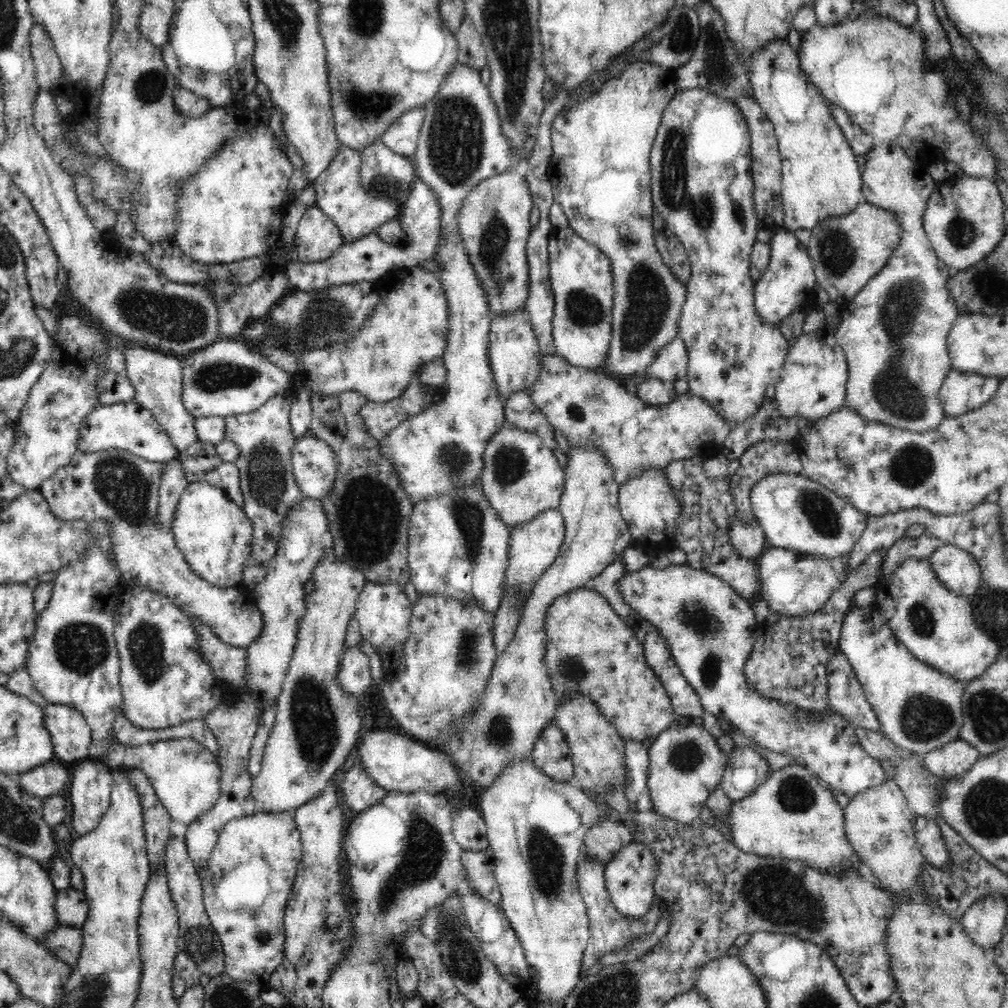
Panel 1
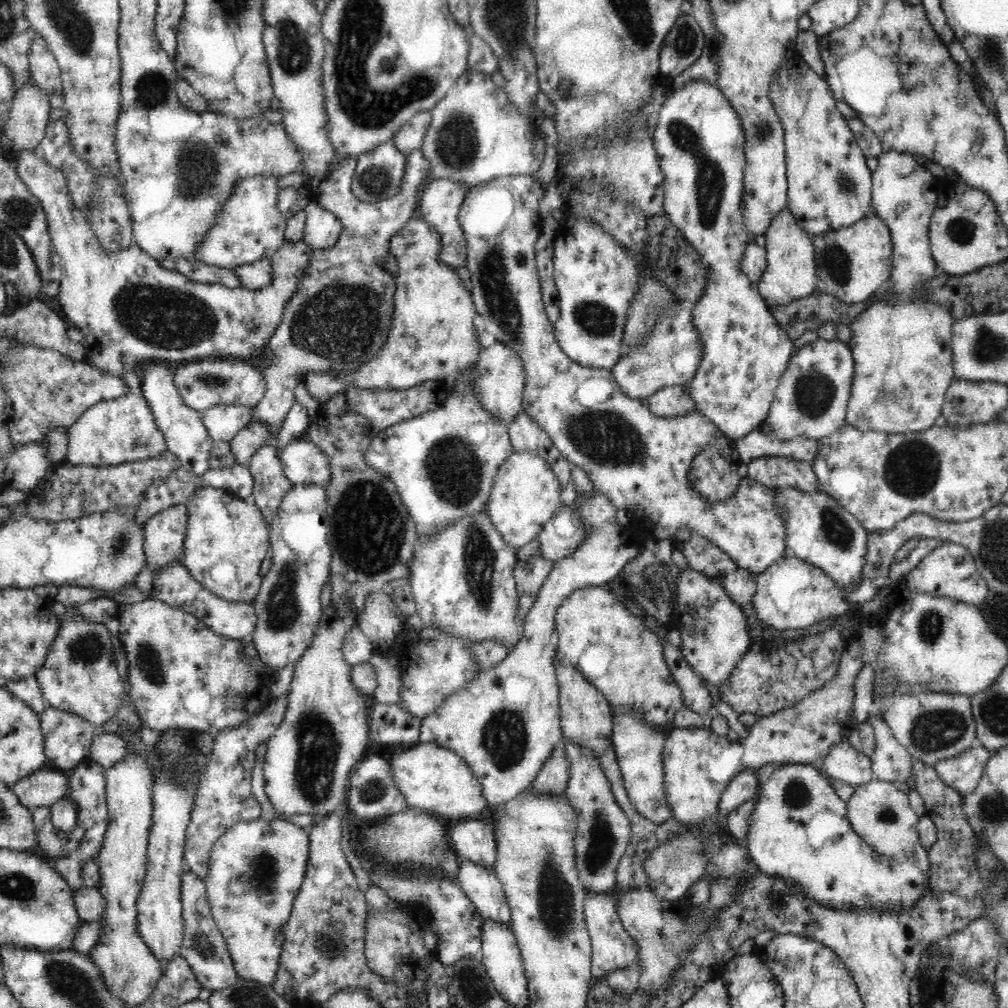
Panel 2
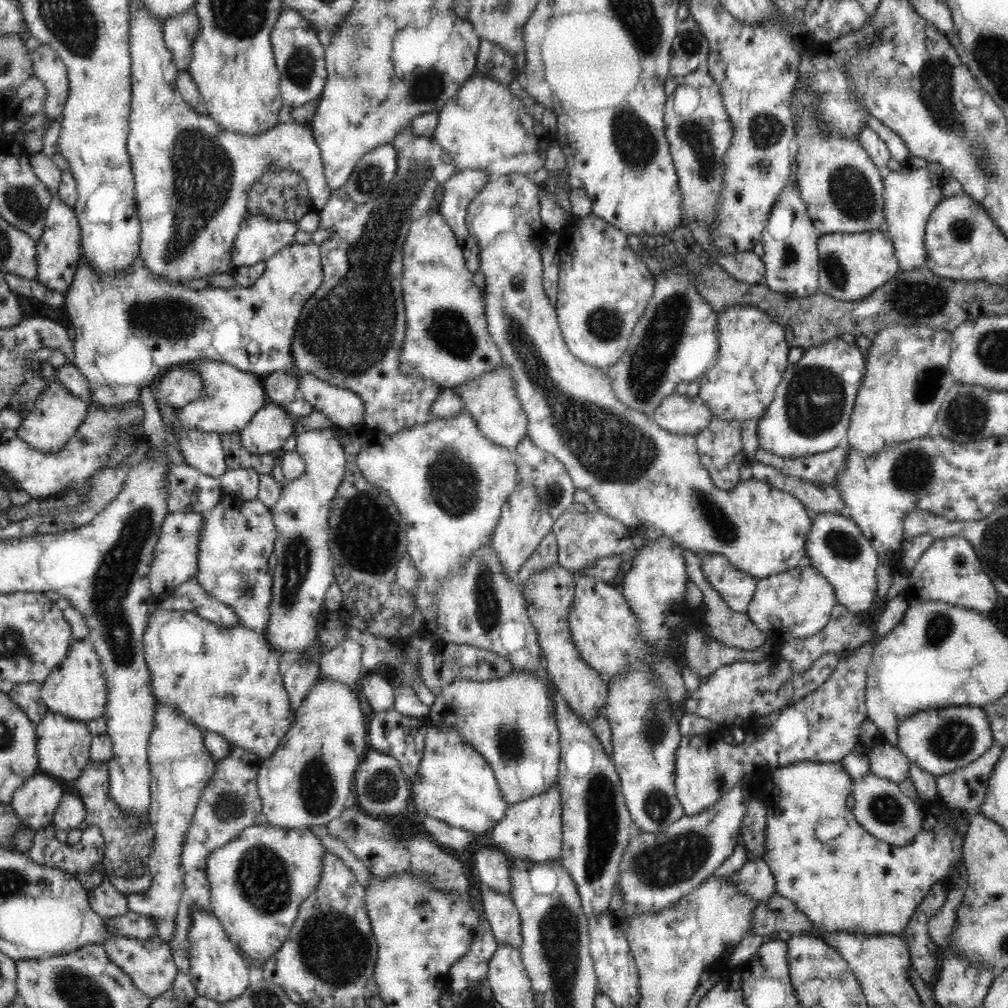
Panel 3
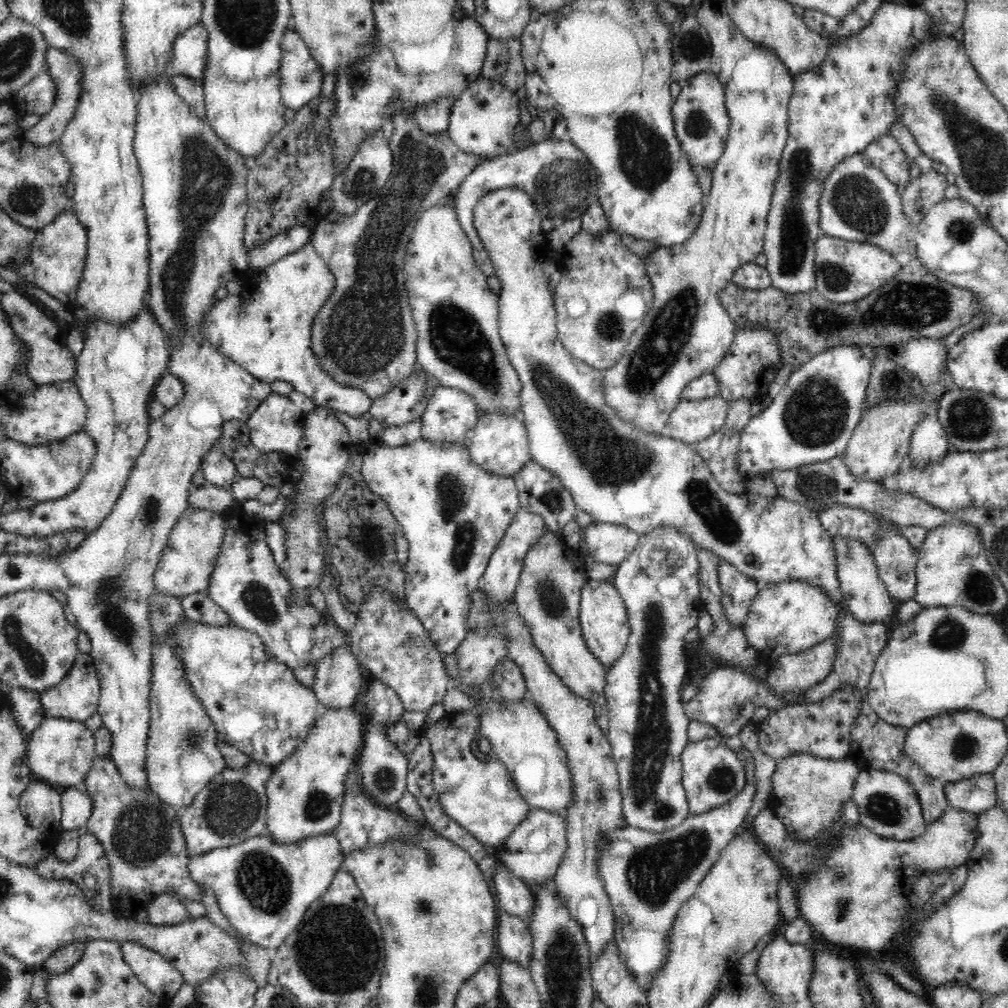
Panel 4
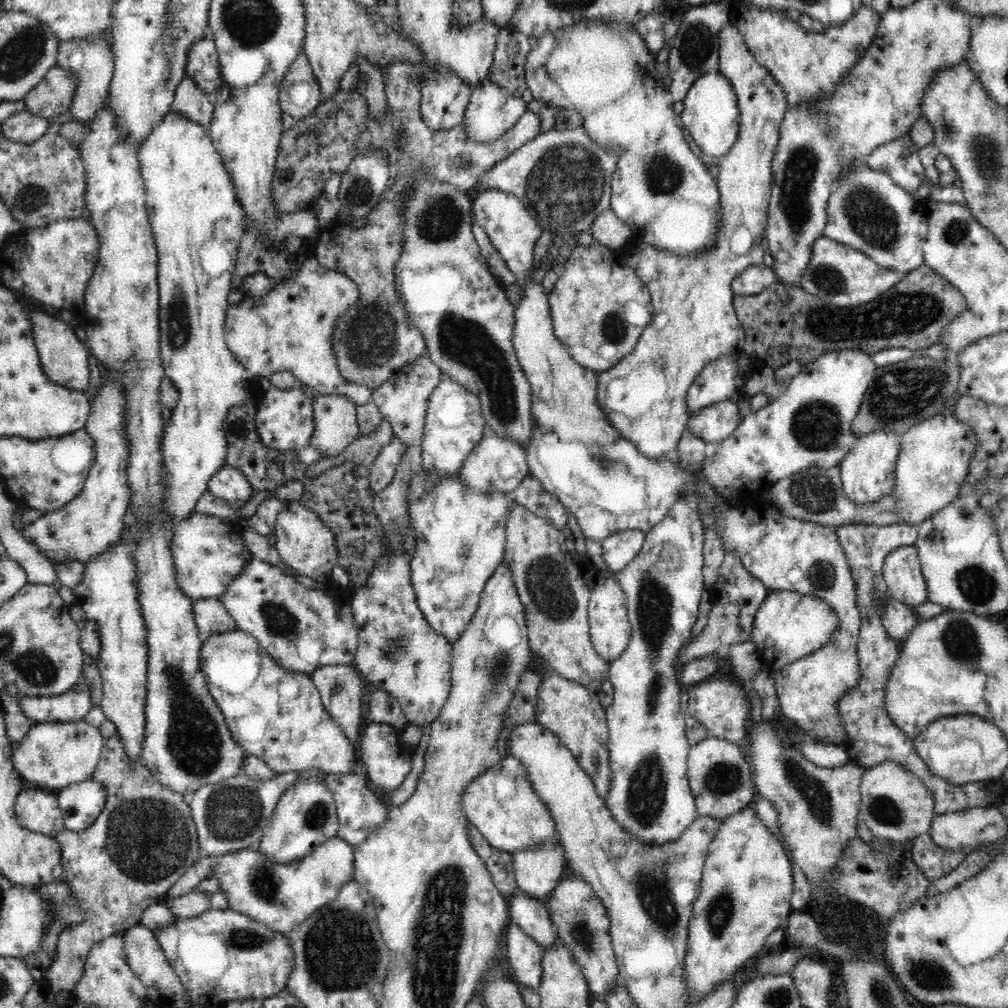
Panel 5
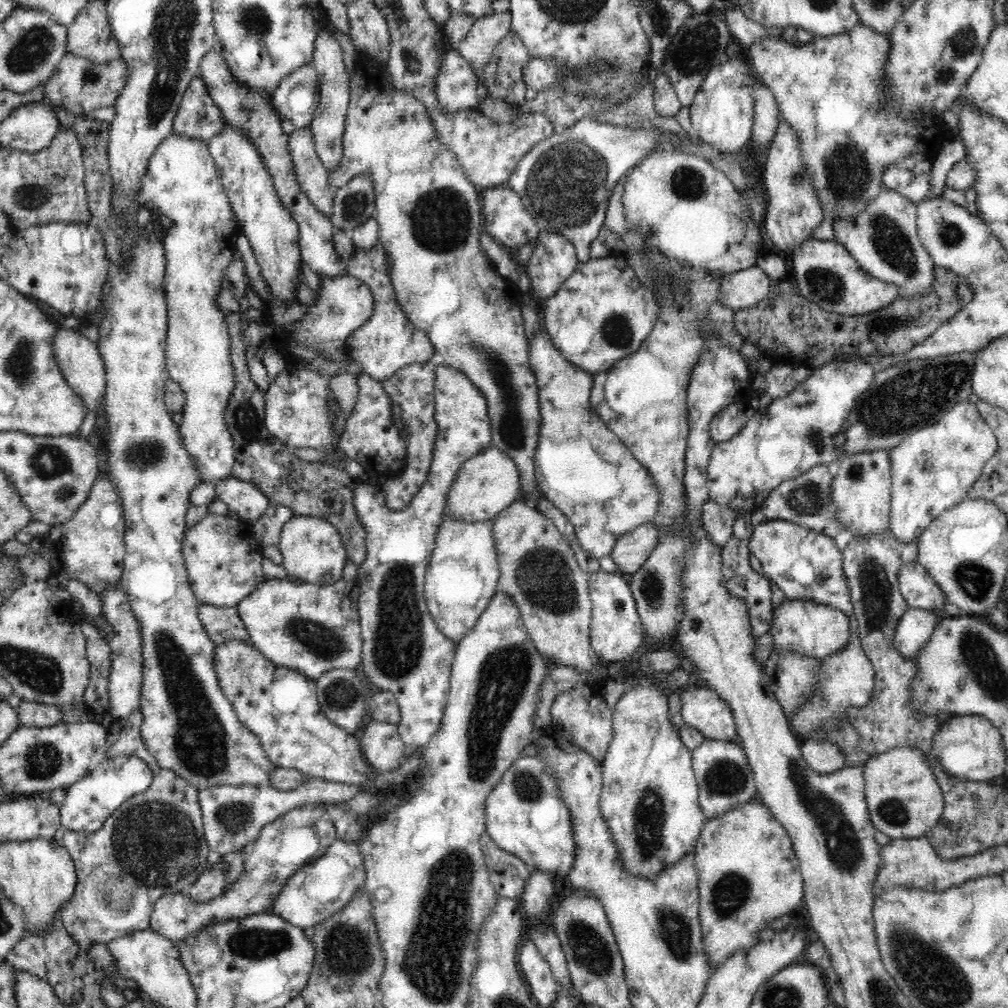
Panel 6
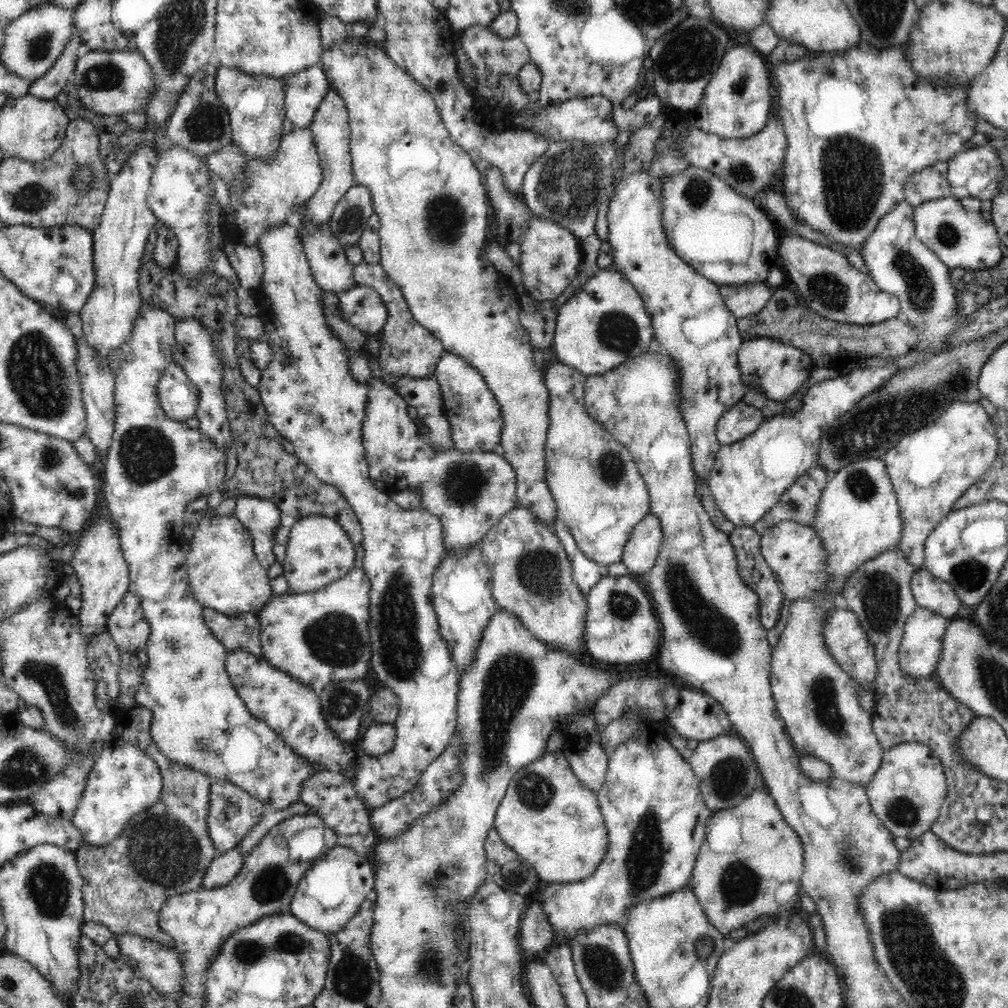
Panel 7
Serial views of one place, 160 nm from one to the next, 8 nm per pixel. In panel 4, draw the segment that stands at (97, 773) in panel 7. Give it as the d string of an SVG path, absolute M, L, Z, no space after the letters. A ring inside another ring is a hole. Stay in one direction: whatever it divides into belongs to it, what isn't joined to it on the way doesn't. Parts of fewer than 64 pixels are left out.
M83 786L67 787L61 794L61 828L62 831L79 829L87 826L92 814L92 797Z

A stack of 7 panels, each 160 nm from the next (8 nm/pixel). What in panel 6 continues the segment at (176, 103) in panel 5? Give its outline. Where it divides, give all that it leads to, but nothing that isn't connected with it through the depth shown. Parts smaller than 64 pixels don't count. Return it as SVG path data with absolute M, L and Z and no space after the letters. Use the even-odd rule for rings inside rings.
M196 75L188 85L176 118L173 130L176 133L209 143L226 124L220 107L212 100L201 75Z

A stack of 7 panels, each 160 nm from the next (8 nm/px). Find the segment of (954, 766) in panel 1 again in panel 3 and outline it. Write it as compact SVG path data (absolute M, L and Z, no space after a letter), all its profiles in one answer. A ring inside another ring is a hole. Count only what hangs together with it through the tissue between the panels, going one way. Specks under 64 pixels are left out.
M994 744L978 760L936 777L938 796L948 808L975 812L986 799L989 778L1003 752Z

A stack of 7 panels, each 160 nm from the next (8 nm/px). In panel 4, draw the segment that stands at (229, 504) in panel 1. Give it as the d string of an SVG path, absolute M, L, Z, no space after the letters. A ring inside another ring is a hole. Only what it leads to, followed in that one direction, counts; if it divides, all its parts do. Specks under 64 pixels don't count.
M231 506L228 508L228 512L225 537L220 545L206 591L208 596L226 611L231 624L256 633L275 660L287 664L291 669L317 664L324 655L330 654L336 647L350 642L350 634L344 633L334 623L331 616L326 621L312 603L297 604L295 596L291 594L289 580L281 573L280 567L274 563L272 550L266 543L266 521L246 513L239 506Z

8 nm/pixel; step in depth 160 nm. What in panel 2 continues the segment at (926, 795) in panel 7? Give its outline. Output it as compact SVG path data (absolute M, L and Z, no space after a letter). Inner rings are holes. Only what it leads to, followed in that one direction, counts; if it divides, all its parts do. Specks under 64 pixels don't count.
M873 778L870 783L855 788L853 797L847 802L847 820L849 820L854 832L865 844L876 850L876 853L896 859L898 862L910 861L915 856L916 846L919 844L917 824L921 816L914 813L914 810L908 804L908 800L908 795L899 790L896 784Z

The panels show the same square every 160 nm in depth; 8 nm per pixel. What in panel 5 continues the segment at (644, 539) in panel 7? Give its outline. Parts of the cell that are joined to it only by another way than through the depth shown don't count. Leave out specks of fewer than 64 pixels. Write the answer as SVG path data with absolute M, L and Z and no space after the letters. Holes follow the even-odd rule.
M630 529L607 536L601 542L606 569L613 574L621 571L638 554L645 536L645 532Z

